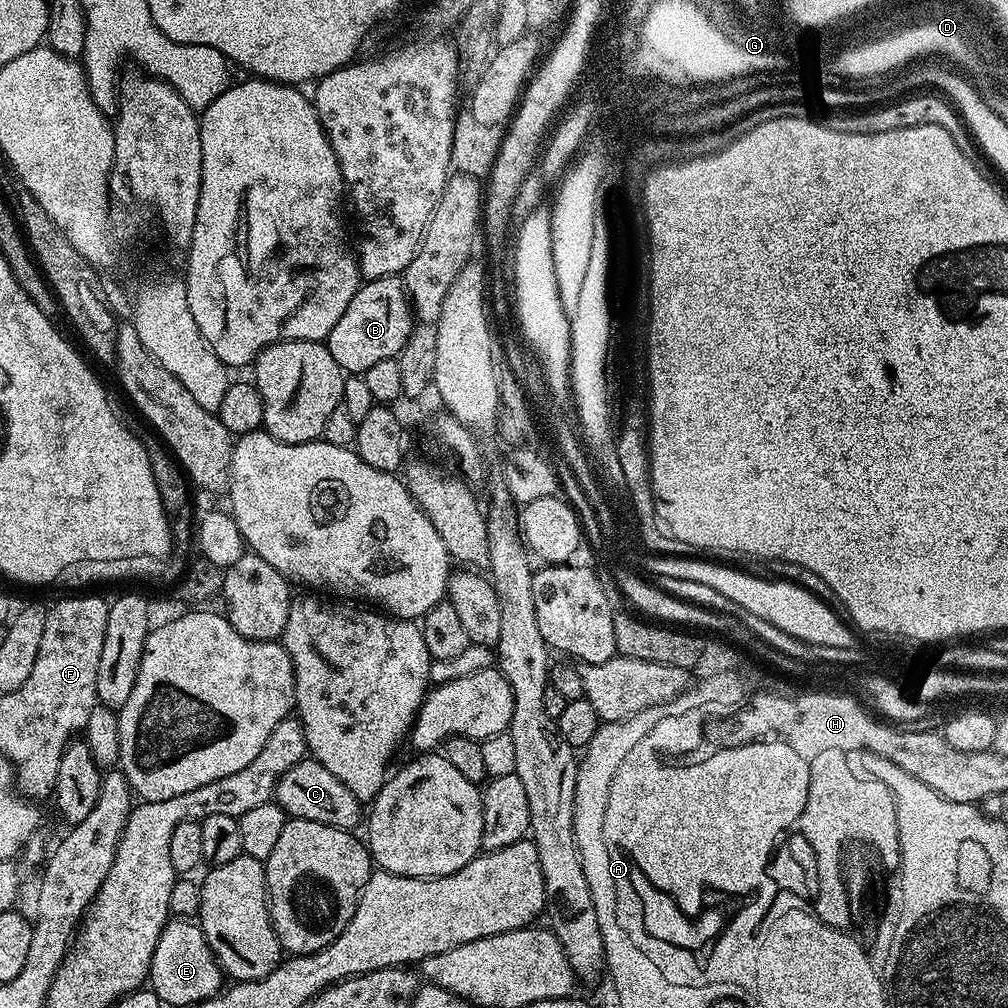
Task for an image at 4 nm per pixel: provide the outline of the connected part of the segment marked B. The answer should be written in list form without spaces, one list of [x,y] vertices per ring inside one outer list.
[[[397,275],[383,276],[361,285],[326,343],[330,354],[345,373],[363,374],[377,362],[395,359],[408,344],[413,327],[414,317],[403,281]]]

